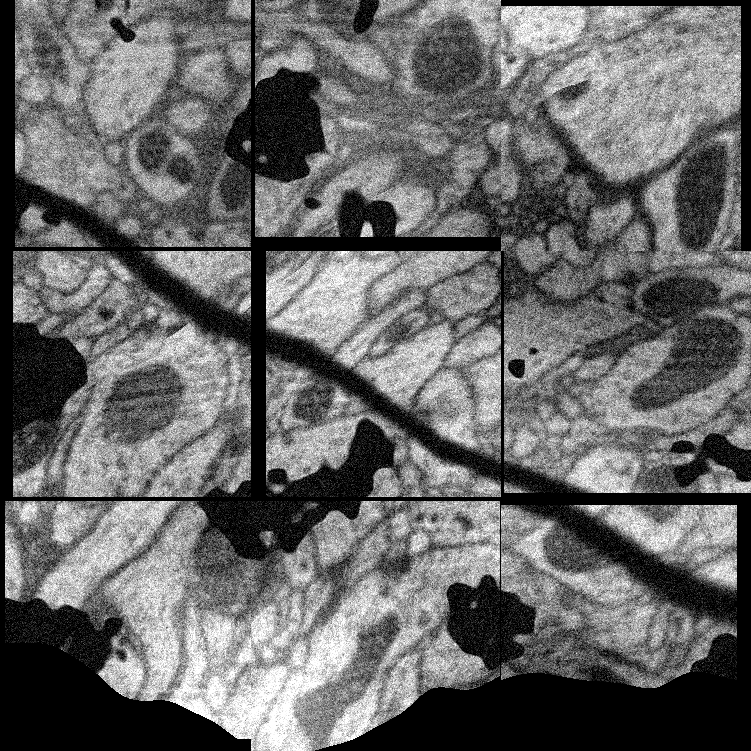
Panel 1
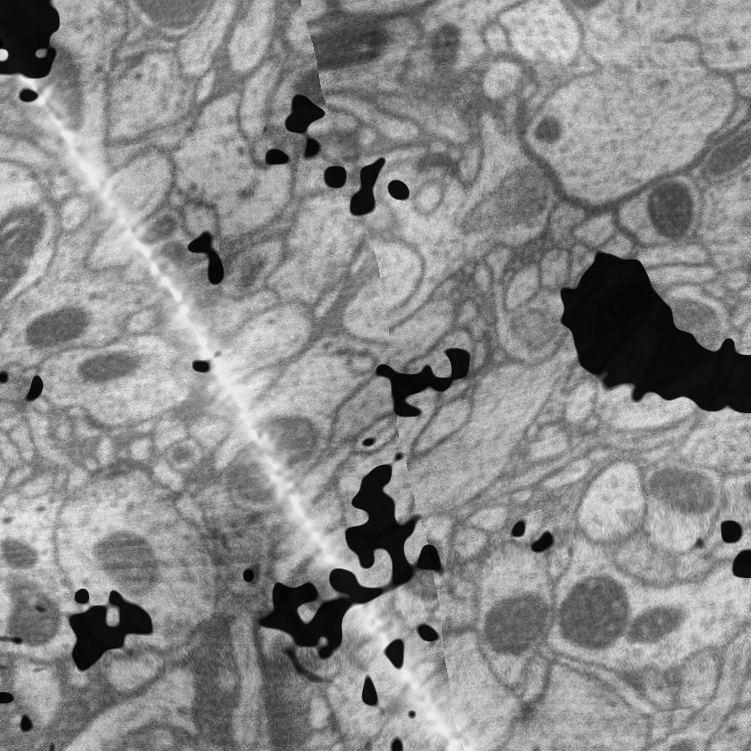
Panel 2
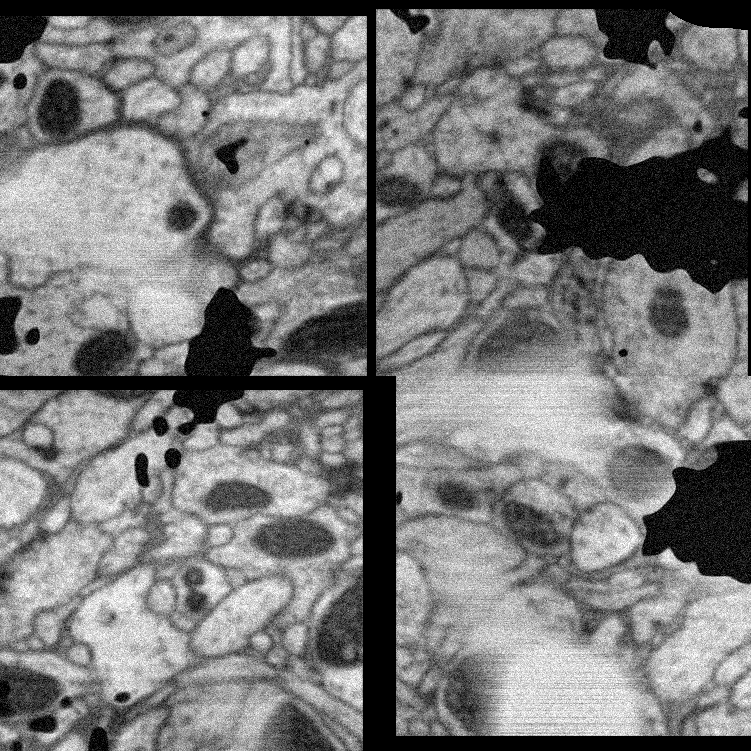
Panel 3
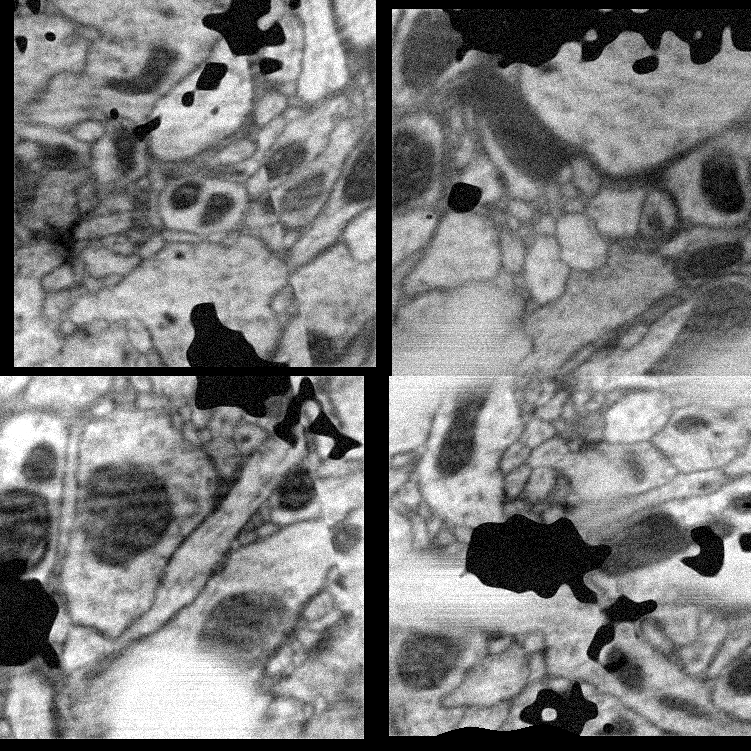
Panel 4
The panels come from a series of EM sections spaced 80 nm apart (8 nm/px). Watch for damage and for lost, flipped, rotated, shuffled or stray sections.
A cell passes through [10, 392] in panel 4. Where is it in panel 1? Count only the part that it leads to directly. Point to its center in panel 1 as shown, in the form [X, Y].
[69, 304]

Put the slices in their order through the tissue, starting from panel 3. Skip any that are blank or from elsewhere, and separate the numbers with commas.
3, 2, 1, 4

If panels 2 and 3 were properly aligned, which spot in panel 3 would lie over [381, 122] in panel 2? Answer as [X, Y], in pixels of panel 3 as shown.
[347, 256]

